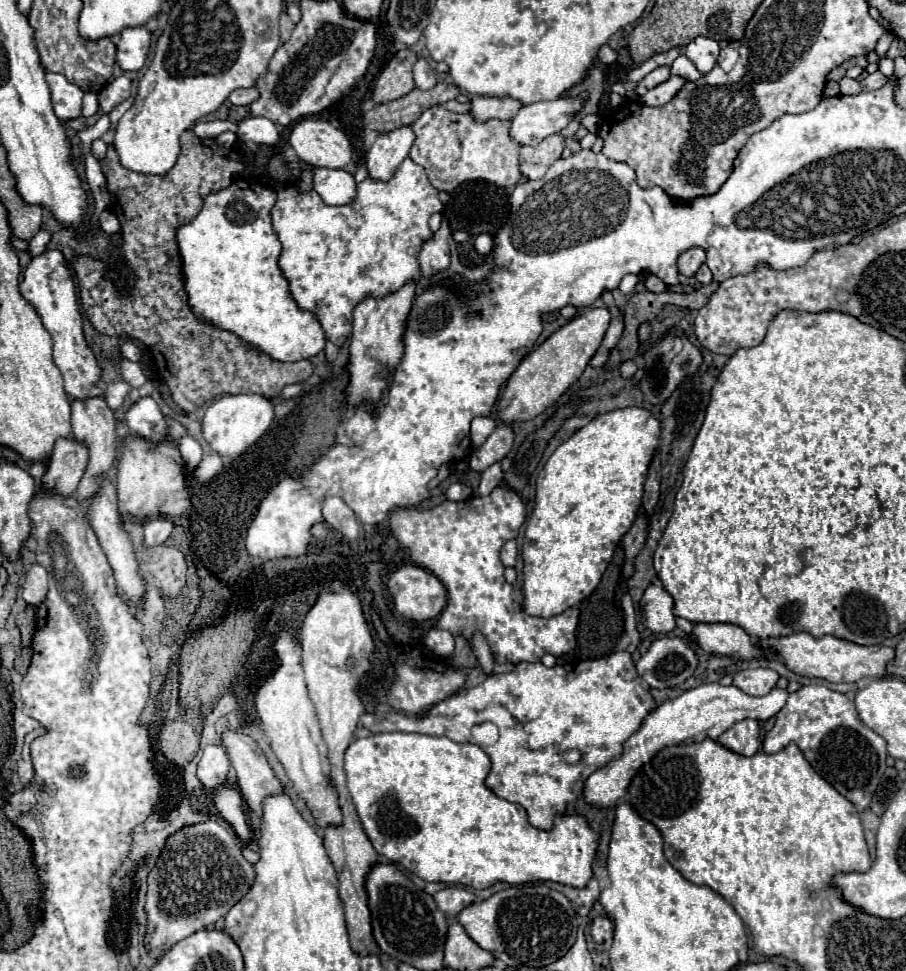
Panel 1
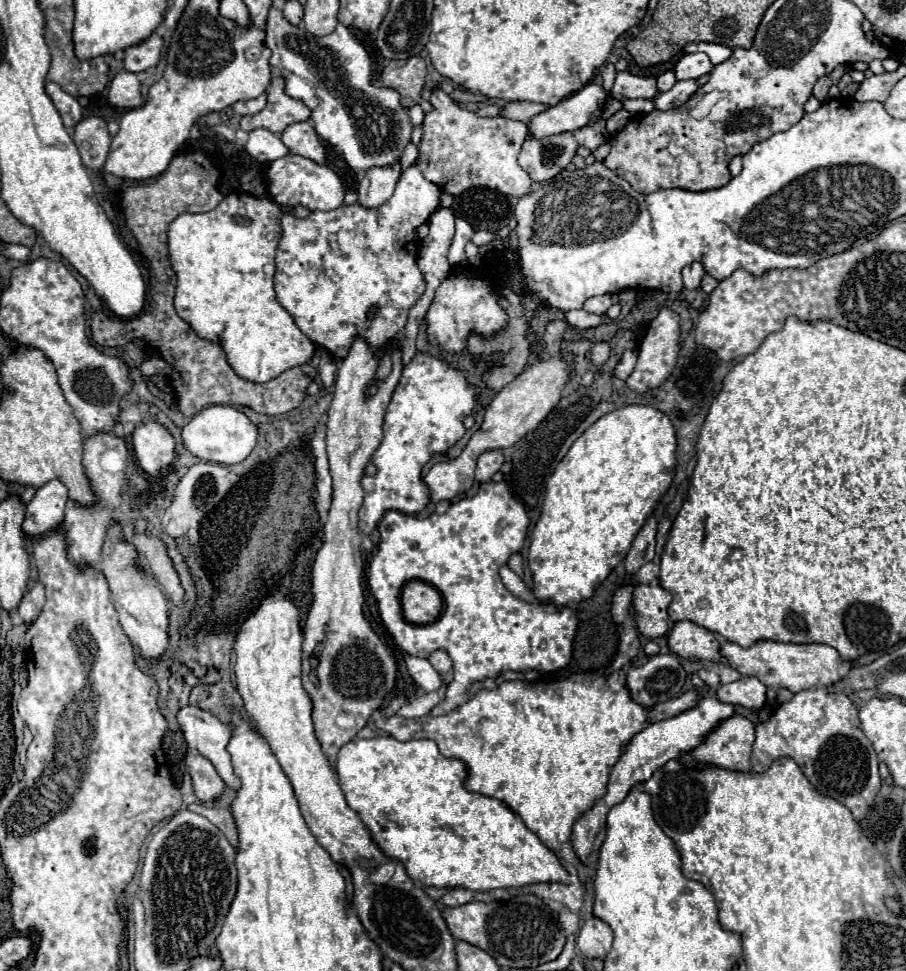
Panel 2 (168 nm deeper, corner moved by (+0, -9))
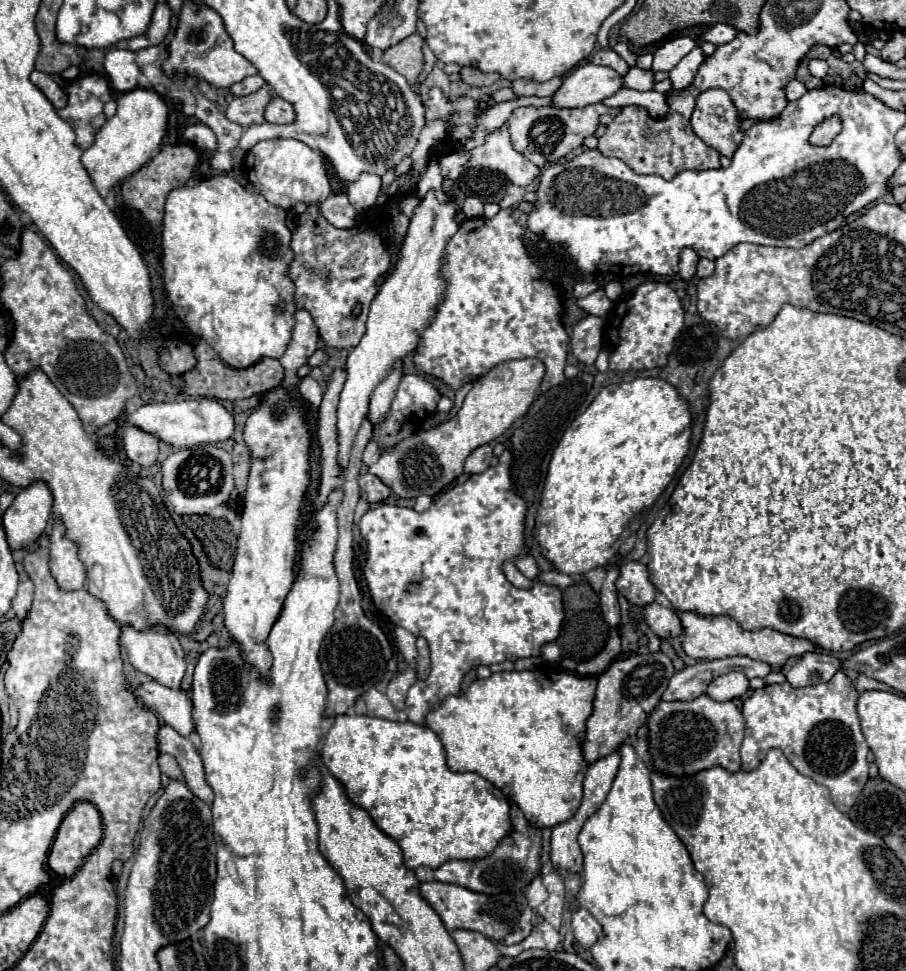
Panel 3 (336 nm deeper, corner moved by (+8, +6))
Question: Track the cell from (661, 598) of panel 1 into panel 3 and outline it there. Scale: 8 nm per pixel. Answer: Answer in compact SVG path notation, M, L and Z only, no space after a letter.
M624 562L620 566L620 578L616 582L616 588L636 608L652 604L656 596L656 588L648 578L648 568L640 562Z

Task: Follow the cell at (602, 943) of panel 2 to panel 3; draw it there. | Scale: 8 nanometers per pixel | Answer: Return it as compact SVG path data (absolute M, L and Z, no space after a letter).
M578 908L572 914L572 932L574 932L574 938L582 946L590 948L598 940L598 936L602 934L602 926L586 908Z

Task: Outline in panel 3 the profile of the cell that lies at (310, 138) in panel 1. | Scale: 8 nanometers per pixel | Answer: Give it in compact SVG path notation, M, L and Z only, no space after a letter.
M274 98L266 108L266 120L272 124L292 124L296 120L294 106L282 98Z

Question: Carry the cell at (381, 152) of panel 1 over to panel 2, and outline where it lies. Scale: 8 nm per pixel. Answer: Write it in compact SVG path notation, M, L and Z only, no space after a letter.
M372 167L358 181L358 203L366 209L376 209L384 205L398 183L400 167Z

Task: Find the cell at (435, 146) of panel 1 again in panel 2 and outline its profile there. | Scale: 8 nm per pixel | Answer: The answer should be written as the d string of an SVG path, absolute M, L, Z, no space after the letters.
M442 89L430 95L432 111L424 117L424 137L420 145L418 167L424 177L442 191L460 195L470 187L498 189L504 195L524 197L532 191L532 179L518 165L520 147L528 135L528 125L504 117L480 117L460 107Z

